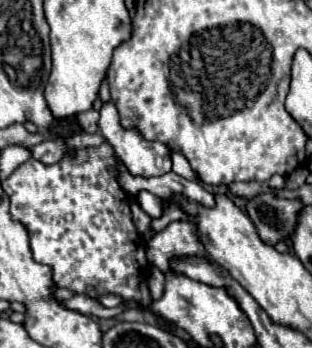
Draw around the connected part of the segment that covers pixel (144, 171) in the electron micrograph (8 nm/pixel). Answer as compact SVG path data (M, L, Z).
M105 103L101 107L99 129L131 175L157 177L171 171L171 149L163 143L145 141L137 131L123 129L113 103Z

